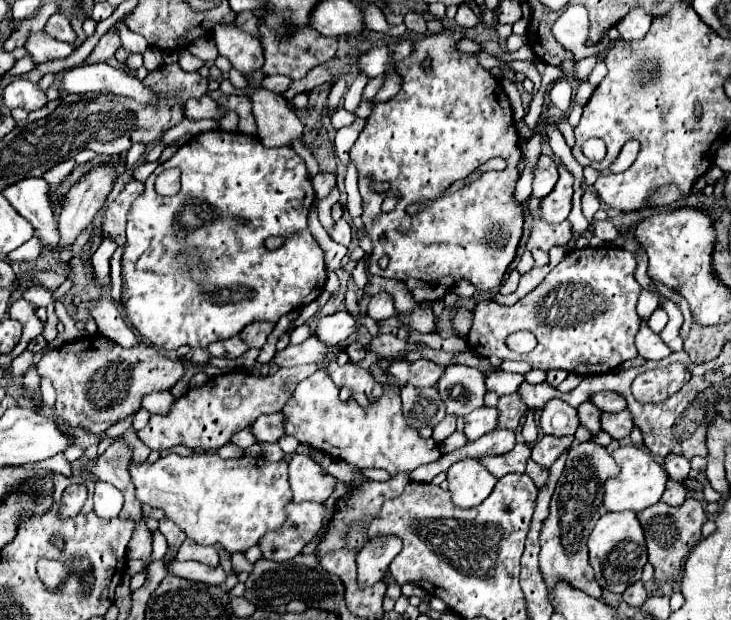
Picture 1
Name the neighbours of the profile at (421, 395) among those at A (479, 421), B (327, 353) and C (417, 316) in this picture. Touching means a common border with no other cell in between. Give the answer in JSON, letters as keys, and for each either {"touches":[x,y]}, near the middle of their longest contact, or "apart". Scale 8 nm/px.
{"A":"apart","B":{"touches":[402,412]},"C":"apart"}

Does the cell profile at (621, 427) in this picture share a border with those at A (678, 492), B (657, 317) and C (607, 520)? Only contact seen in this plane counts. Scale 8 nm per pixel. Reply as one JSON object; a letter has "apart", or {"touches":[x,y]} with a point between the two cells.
{"A":"apart","B":"apart","C":"apart"}

